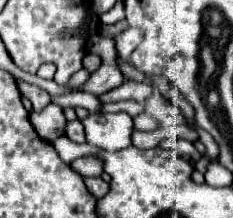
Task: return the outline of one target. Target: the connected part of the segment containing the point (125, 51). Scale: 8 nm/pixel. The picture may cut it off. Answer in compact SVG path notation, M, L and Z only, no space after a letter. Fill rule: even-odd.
M128 28L126 32L118 34L114 38L116 42L116 48L118 48L118 56L122 60L128 60L130 54L136 50L136 46L142 42L142 34L140 34L140 28Z

